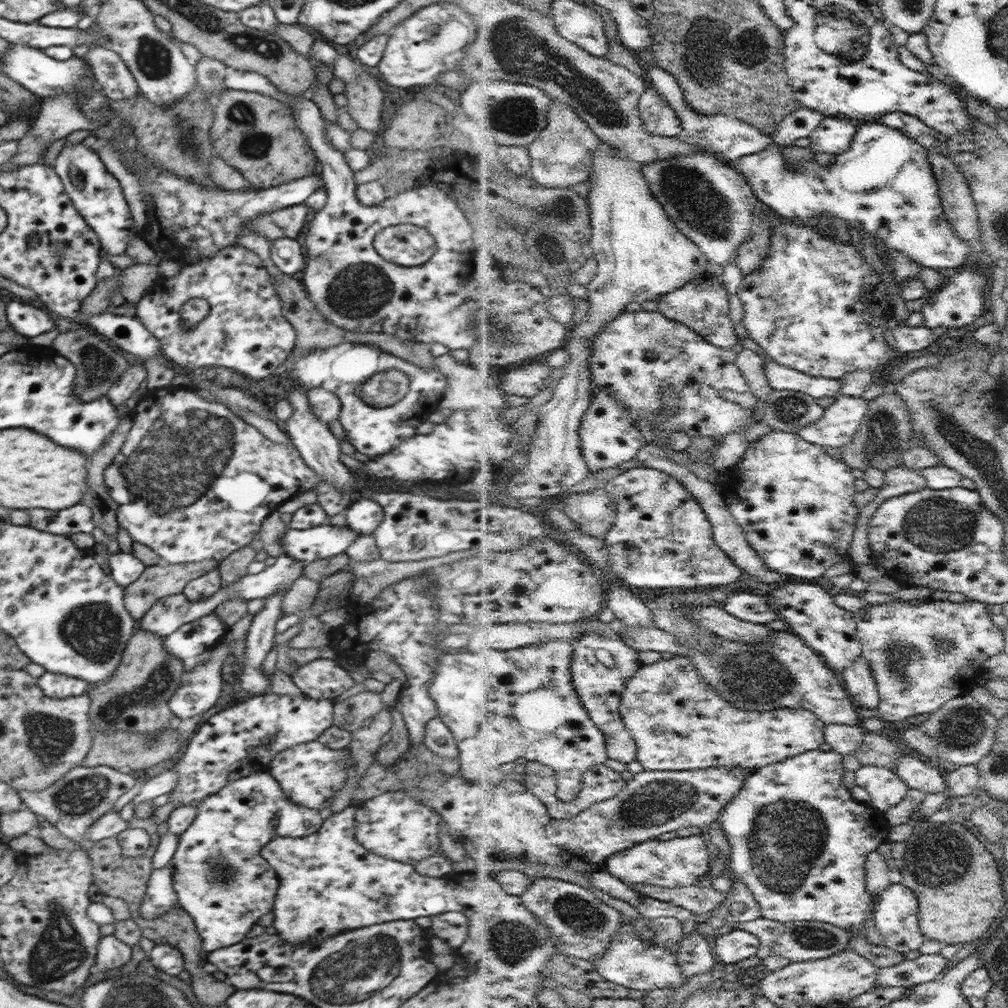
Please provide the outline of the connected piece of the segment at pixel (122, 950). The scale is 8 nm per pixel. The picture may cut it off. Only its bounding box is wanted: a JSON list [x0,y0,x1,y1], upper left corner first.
[95,934,132,972]

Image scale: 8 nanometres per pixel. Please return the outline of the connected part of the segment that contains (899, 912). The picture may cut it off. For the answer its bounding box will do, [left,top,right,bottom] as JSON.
[874,881,925,953]

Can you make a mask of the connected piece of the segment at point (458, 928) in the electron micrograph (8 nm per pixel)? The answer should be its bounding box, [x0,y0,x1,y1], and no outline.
[431,912,469,951]

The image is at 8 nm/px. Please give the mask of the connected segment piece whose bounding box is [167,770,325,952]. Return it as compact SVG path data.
M267 770L243 776L200 802L192 824L179 835L176 850L167 867L172 871L173 889L178 895L179 906L192 917L205 952L238 944L260 917L273 910L279 876L261 854L265 844L276 837L296 839L314 834L325 821L324 817L325 813L319 810L292 802Z

